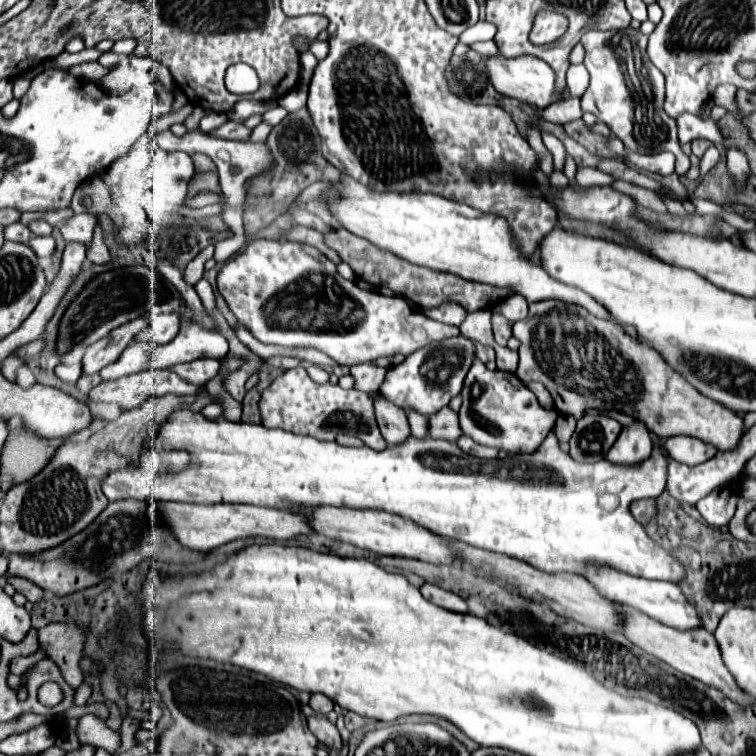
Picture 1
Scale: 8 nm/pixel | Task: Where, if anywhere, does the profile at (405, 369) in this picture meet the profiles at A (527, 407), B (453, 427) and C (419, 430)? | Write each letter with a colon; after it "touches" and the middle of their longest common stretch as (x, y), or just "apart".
A: touches (465, 376)
B: touches (438, 411)
C: touches (418, 412)

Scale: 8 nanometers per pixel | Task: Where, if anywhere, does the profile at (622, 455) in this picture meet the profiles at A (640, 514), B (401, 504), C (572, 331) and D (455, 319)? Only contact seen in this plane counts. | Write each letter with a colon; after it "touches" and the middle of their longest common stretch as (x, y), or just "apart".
A: apart
B: touches (630, 465)
C: touches (645, 426)
D: apart

